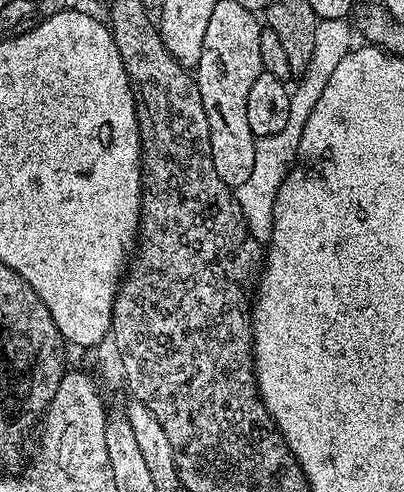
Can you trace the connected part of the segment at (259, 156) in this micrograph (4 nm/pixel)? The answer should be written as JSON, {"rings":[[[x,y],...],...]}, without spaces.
{"rings":[[[317,20],[314,31],[314,55],[310,55],[310,63],[304,68],[303,73],[299,74],[297,81],[300,82],[297,83],[296,89],[294,85],[290,92],[290,116],[286,118],[282,131],[274,131],[274,135],[257,137],[254,147],[254,171],[250,174],[250,179],[246,179],[246,183],[242,183],[234,190],[238,207],[242,207],[242,215],[246,219],[248,233],[262,243],[272,238],[274,203],[278,187],[282,187],[286,175],[296,164],[298,143],[302,143],[302,127],[306,127],[306,119],[310,119],[310,111],[314,111],[314,107],[318,104],[318,98],[322,96],[330,75],[334,75],[338,63],[342,63],[342,59],[346,59],[346,55],[354,48],[352,33],[354,37],[353,26],[347,20]]]}

